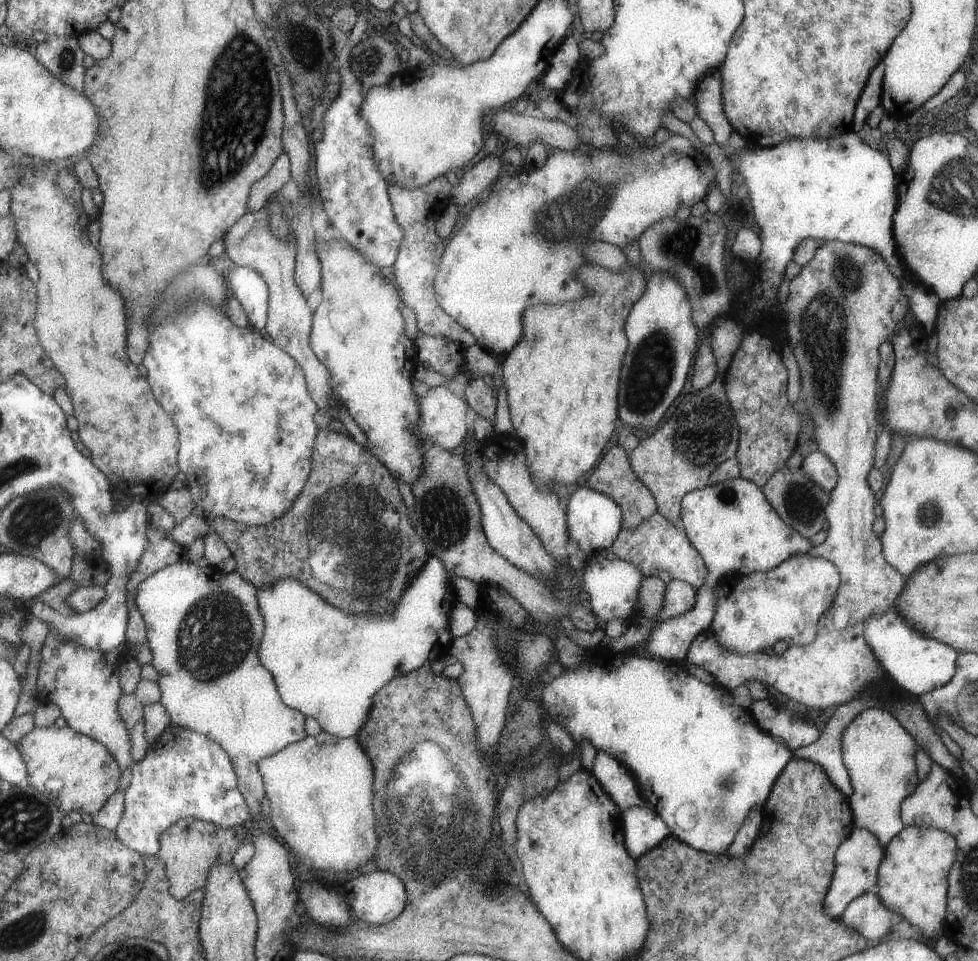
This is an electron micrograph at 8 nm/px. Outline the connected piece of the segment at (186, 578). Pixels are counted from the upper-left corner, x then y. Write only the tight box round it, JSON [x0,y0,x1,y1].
[136,561,306,820]

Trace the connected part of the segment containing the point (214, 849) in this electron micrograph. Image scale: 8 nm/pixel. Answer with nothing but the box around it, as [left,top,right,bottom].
[156,817,248,899]

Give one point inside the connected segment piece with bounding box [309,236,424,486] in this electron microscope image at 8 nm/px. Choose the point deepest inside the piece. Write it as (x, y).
(358, 334)

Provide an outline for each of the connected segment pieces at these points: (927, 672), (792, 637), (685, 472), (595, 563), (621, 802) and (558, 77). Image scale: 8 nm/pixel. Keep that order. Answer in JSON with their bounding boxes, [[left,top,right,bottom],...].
[[864,605,959,697],[709,553,840,655],[628,373,738,525],[583,550,643,624],[590,751,644,812],[540,33,581,90]]

